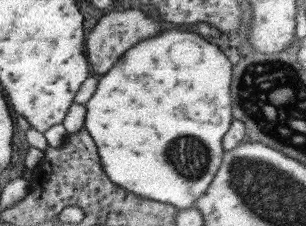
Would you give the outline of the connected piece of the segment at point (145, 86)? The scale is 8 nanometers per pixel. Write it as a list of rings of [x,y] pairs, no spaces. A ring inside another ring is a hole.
[[[171,28],[128,49],[98,80],[96,90],[84,104],[85,129],[102,151],[102,165],[110,179],[140,197],[171,203],[182,209],[194,208],[197,199],[206,193],[216,177],[226,153],[222,141],[234,121],[230,97],[232,73],[232,63],[218,45],[180,29]]]

